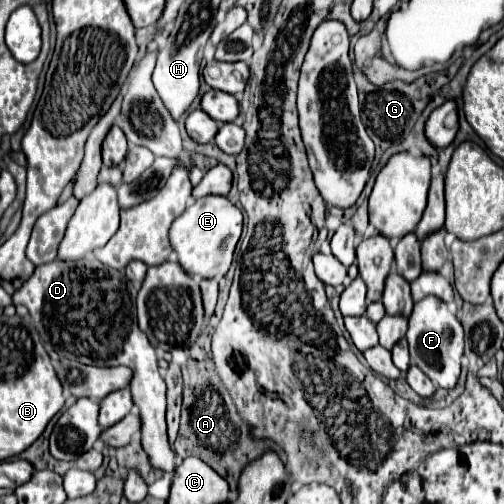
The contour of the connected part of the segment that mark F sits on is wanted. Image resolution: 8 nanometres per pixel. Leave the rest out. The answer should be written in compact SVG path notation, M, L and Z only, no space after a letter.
M426 296L414 304L406 340L410 346L410 358L414 358L418 368L436 386L440 386L440 388L456 386L458 376L460 376L460 358L464 352L464 330L444 300L440 300L436 296Z

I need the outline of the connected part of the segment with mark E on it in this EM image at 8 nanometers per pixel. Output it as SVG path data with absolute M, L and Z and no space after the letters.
M206 196L186 208L184 214L170 226L170 244L186 274L198 278L222 278L230 270L240 232L242 212L226 196Z

